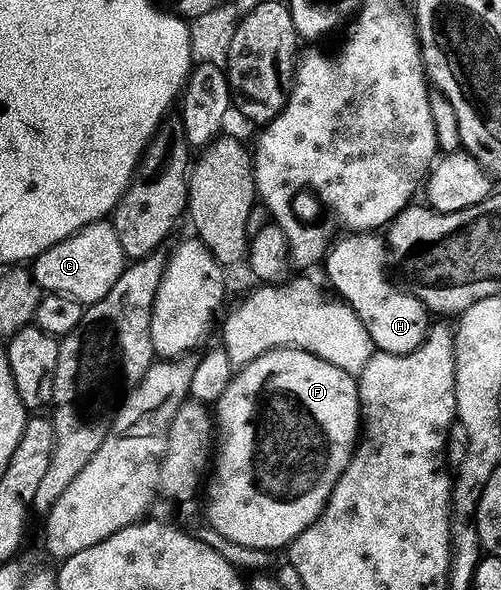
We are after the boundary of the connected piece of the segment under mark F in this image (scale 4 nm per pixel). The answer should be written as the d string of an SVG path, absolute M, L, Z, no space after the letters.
M277 347L261 354L255 360L240 366L227 380L225 393L213 407L213 419L217 424L217 454L213 459L215 480L211 483L211 500L207 503L207 519L211 527L223 539L236 543L239 547L283 547L300 535L311 522L318 519L326 507L331 491L337 485L341 473L357 446L357 436L361 431L361 408L359 406L359 388L352 372L343 371L337 365L297 347Z

